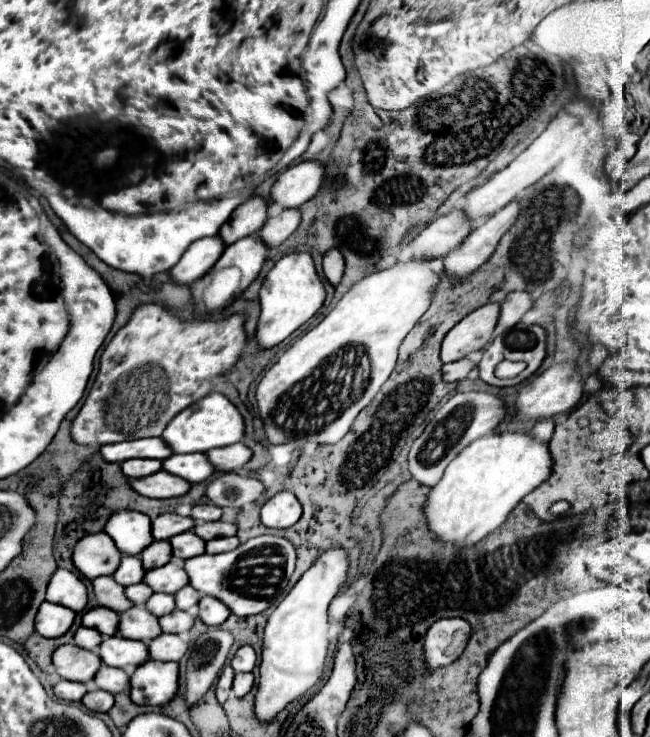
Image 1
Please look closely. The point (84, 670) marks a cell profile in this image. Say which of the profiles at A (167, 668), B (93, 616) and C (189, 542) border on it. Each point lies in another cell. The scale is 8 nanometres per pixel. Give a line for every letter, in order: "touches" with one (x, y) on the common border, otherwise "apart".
A: apart
B: apart
C: apart

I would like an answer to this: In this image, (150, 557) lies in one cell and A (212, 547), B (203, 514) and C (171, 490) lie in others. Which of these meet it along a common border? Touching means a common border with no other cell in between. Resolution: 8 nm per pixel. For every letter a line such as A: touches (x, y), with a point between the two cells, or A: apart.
A: apart
B: apart
C: apart

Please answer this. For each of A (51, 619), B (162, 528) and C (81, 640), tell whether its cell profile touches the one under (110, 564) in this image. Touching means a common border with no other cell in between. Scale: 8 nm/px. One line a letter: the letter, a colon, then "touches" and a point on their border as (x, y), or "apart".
A: apart
B: apart
C: apart

